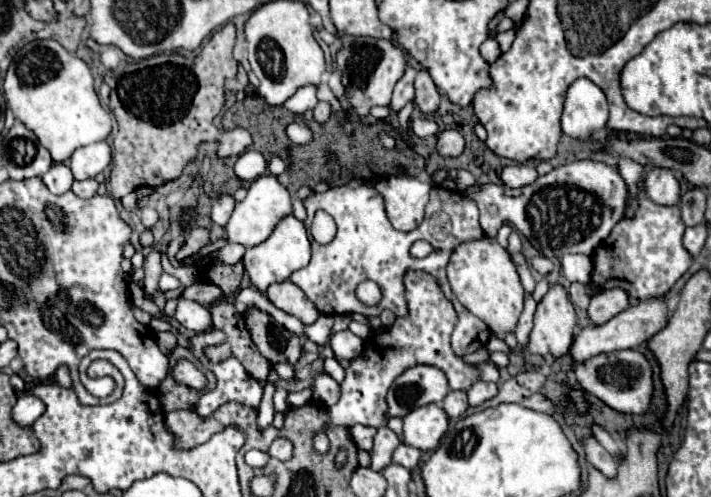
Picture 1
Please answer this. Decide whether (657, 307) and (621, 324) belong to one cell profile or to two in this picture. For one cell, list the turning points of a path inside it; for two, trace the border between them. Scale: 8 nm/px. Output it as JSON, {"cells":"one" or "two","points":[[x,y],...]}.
{"cells":"one","points":[[620,323]]}

